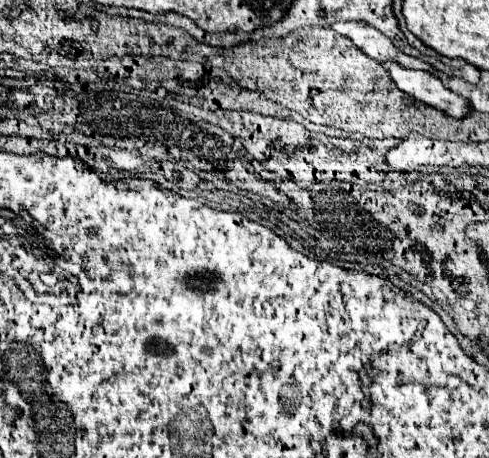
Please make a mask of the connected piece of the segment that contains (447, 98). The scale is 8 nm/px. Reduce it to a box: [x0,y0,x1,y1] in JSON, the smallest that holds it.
[383,61,469,117]

